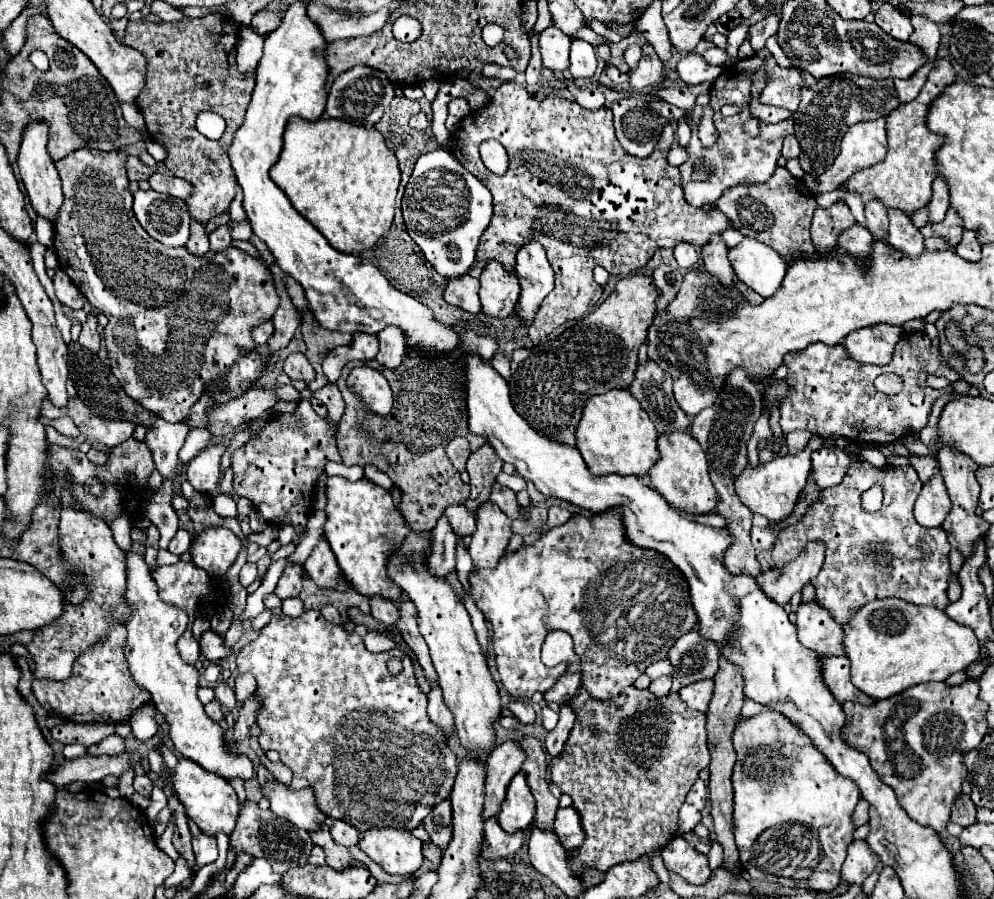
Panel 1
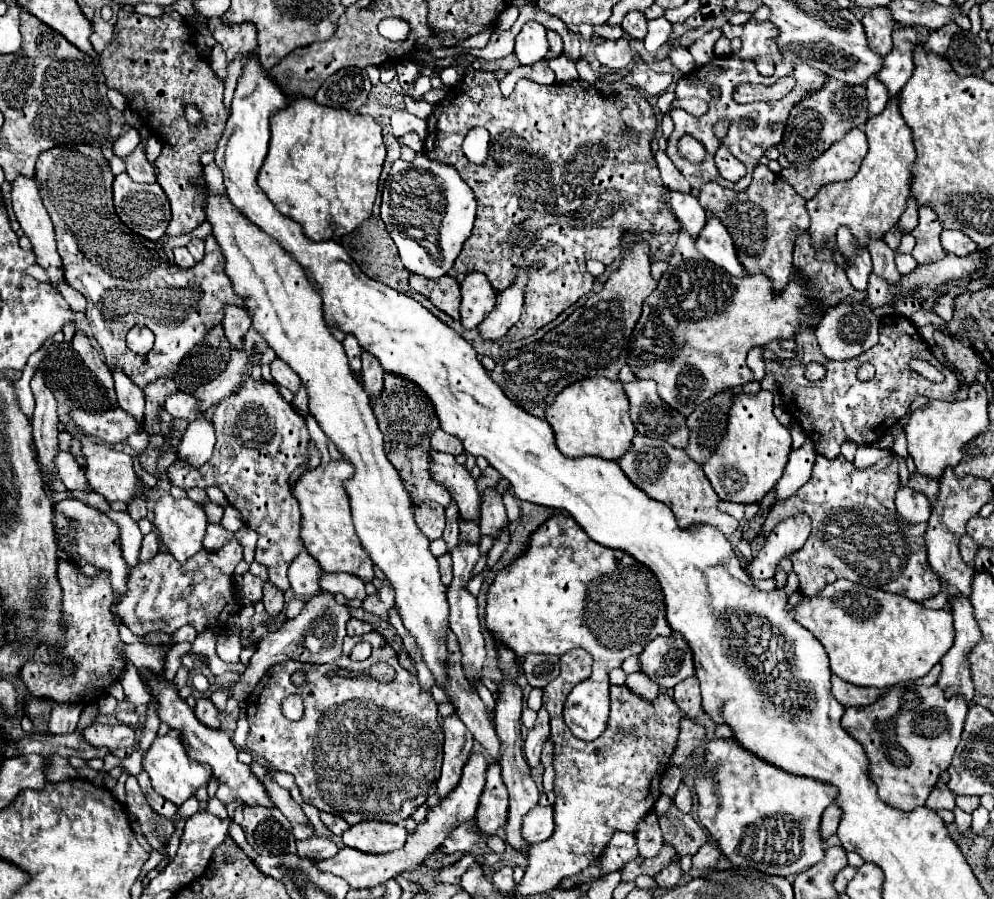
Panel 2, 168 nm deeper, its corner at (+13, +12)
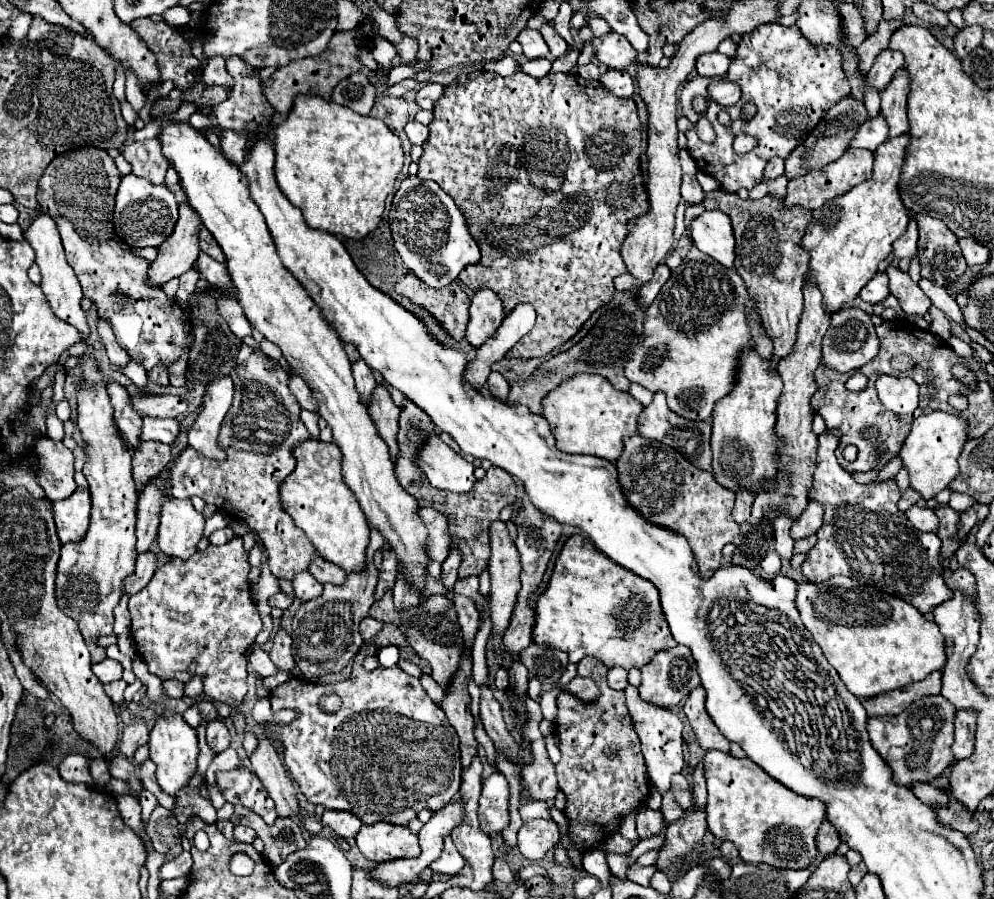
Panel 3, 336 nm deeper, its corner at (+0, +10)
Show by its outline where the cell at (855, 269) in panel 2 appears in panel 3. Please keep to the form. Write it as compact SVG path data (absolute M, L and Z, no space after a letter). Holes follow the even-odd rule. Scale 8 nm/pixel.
M878 273L874 279L868 281L868 285L862 289L860 297L864 301L868 301L868 303L878 303L888 293L890 293L890 289L888 289L888 277L886 277L886 273Z

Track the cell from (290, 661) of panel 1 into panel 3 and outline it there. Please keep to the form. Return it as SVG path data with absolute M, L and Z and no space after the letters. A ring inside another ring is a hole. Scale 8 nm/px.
M364 641L358 655L354 657L354 677L348 681L318 685L292 677L290 681L278 685L268 697L272 711L290 707L298 713L298 717L288 725L268 723L264 725L264 731L266 737L274 737L282 743L284 763L310 803L324 805L326 809L354 813L366 825L378 821L408 825L422 809L428 809L430 797L440 795L440 805L444 805L442 795L448 795L450 801L454 793L460 791L458 735L448 723L444 711L428 697L420 685L420 679L408 675L400 667L384 669L378 665L374 671L366 671L362 667L364 659L368 655L378 655L378 651L380 647L374 641ZM330 693L342 697L342 705L334 713L328 713L320 707L320 699Z

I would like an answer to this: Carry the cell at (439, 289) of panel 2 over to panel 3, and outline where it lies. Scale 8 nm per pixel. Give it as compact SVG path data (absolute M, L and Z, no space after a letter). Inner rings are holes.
M414 273L404 275L396 283L396 291L408 297L414 305L428 309L454 339L462 339L468 325L468 305L470 299L462 291L460 283L454 281L442 289L424 285Z

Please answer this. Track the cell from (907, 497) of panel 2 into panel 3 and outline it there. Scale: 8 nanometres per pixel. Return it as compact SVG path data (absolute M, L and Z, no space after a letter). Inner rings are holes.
M912 505L908 511L906 511L906 517L910 519L910 523L918 529L918 531L938 531L938 517L934 513L934 509L930 507L918 507L918 505Z

